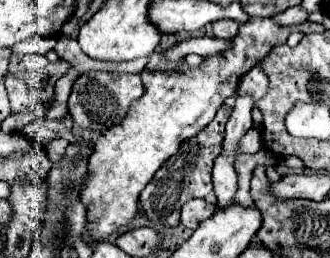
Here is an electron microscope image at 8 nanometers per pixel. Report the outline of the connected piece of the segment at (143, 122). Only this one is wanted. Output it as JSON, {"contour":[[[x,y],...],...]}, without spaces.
{"contour":[[[250,18],[248,22],[240,24],[238,34],[230,40],[232,46],[214,56],[206,56],[204,62],[198,68],[182,68],[182,70],[142,70],[140,78],[144,84],[144,94],[138,102],[130,106],[130,112],[124,116],[120,124],[114,128],[108,128],[100,134],[100,138],[94,144],[94,154],[90,156],[90,174],[86,180],[86,188],[80,194],[80,200],[88,206],[88,238],[98,242],[114,234],[118,228],[126,226],[138,212],[138,196],[146,188],[146,184],[154,178],[156,170],[178,152],[180,144],[192,136],[196,136],[202,128],[208,126],[208,122],[214,120],[218,108],[224,104],[228,96],[236,96],[236,88],[240,84],[240,78],[260,64],[268,54],[270,48],[286,44],[288,36],[298,30],[298,26],[282,26],[274,22],[272,18]]]}

